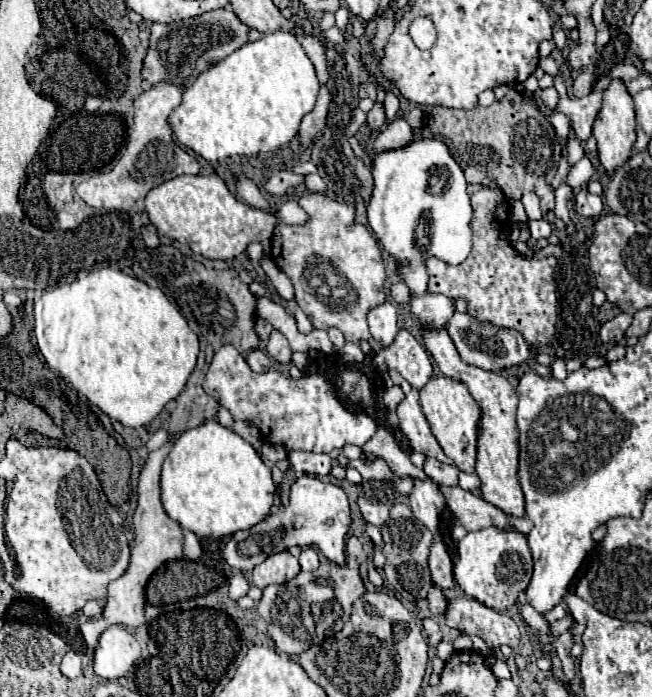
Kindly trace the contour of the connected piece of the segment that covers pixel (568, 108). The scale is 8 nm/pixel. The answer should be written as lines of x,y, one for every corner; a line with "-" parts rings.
554,77
554,85
560,93
560,103
558,109
572,121
572,129
578,137
578,141
586,141
592,135
592,123
602,107
602,93
604,91
592,91
590,95
582,99
572,99
566,95
566,87
560,77

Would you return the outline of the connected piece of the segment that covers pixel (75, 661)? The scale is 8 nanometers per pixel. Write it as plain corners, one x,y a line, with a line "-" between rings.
68,651
68,653
62,657
60,671
62,671
68,679
80,677
80,675
82,675
82,659
80,659
80,655
76,655
74,651

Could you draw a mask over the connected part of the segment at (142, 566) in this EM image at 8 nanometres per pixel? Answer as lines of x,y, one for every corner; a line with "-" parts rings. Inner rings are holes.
168,441
164,447
156,449
150,453
150,457
146,459
146,465
140,473
140,483
138,483
138,507
136,507
136,513
134,513
134,547
132,547
132,559
130,559
130,565
126,569
126,573
112,581
110,587
108,587
108,601
106,601
106,607
104,607
104,613
100,619
92,619
90,623
88,621
82,621
80,623
80,631
86,639
86,645
88,645
88,651
86,655
89,659
93,658
94,647
96,647
96,641
100,637
102,631
106,631
110,625
124,625
124,627
140,627
144,625
144,605
146,605
146,583
150,579
150,575
166,561
170,559
182,559
182,541
184,541
184,535
182,535
182,527
172,521
164,507
162,507
162,501
160,501
160,469
162,469
162,463
164,459
168,457
170,449
172,449
172,441

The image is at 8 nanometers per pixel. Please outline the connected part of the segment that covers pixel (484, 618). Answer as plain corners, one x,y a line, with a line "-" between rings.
452,599
446,609
446,623
462,633
482,637
492,651
500,645
516,647
520,643
518,625
506,613
488,609
476,599

